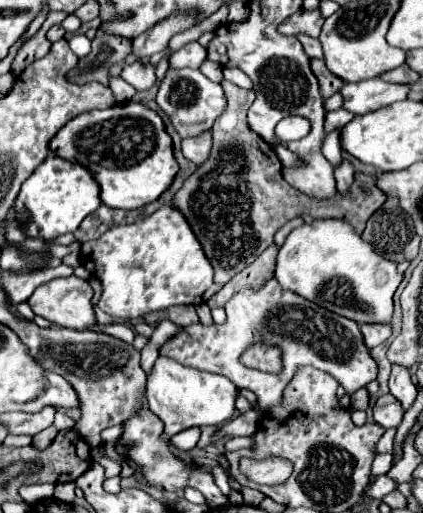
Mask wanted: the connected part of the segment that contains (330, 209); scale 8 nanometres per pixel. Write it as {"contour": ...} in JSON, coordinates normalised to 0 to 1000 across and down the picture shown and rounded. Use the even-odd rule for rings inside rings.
{"contour":[[[525,158],[520,166],[539,193],[539,209],[506,236],[496,306],[459,329],[407,388],[407,400],[440,423],[463,466],[478,474],[478,485],[511,528],[506,548],[534,556],[548,536],[586,520],[634,478],[643,478],[648,454],[676,431],[709,423],[714,415],[733,415],[742,427],[818,427],[851,458],[870,423],[913,392],[913,376],[889,361],[889,345],[842,337],[846,349],[827,361],[823,376],[794,376],[780,392],[695,368],[667,345],[667,318],[648,290],[582,240],[582,212],[605,191],[600,177],[567,173],[539,158]],[[856,365],[870,365],[875,376],[856,376]]]}

